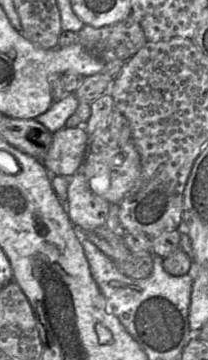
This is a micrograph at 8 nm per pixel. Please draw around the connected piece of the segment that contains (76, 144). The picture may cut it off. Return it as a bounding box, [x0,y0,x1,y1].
[42,127,89,176]

